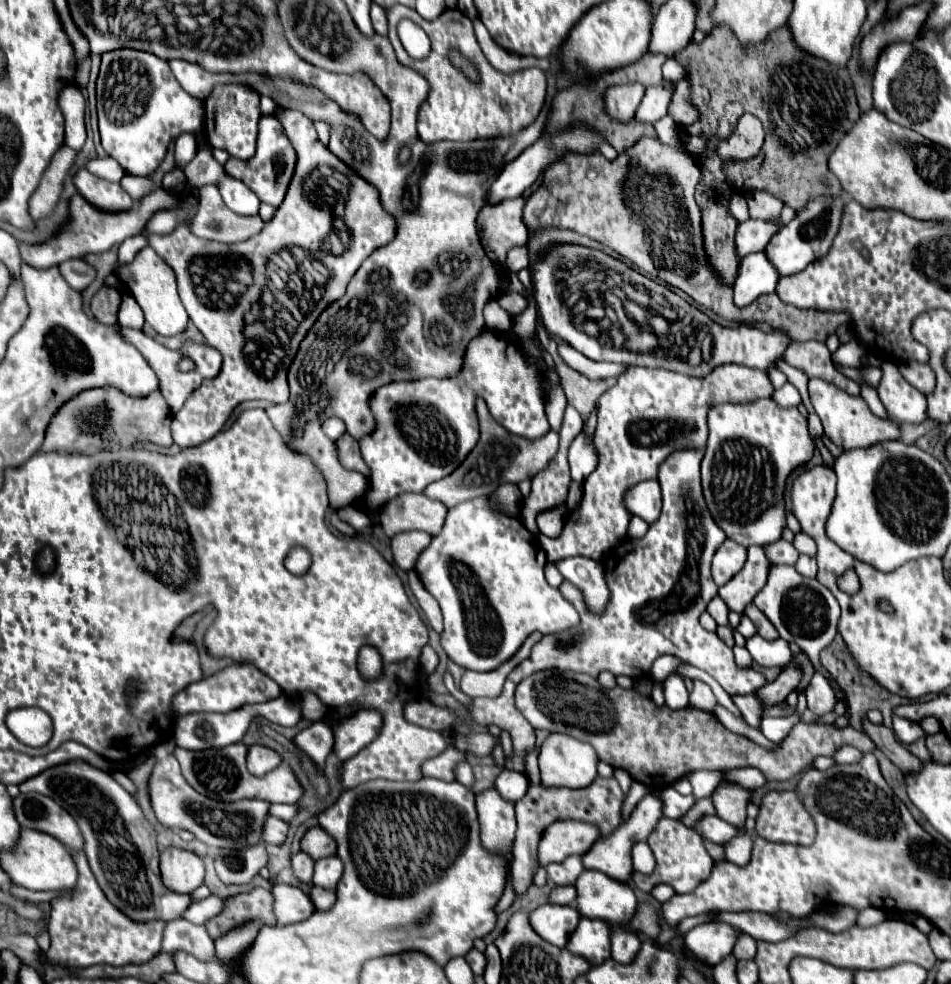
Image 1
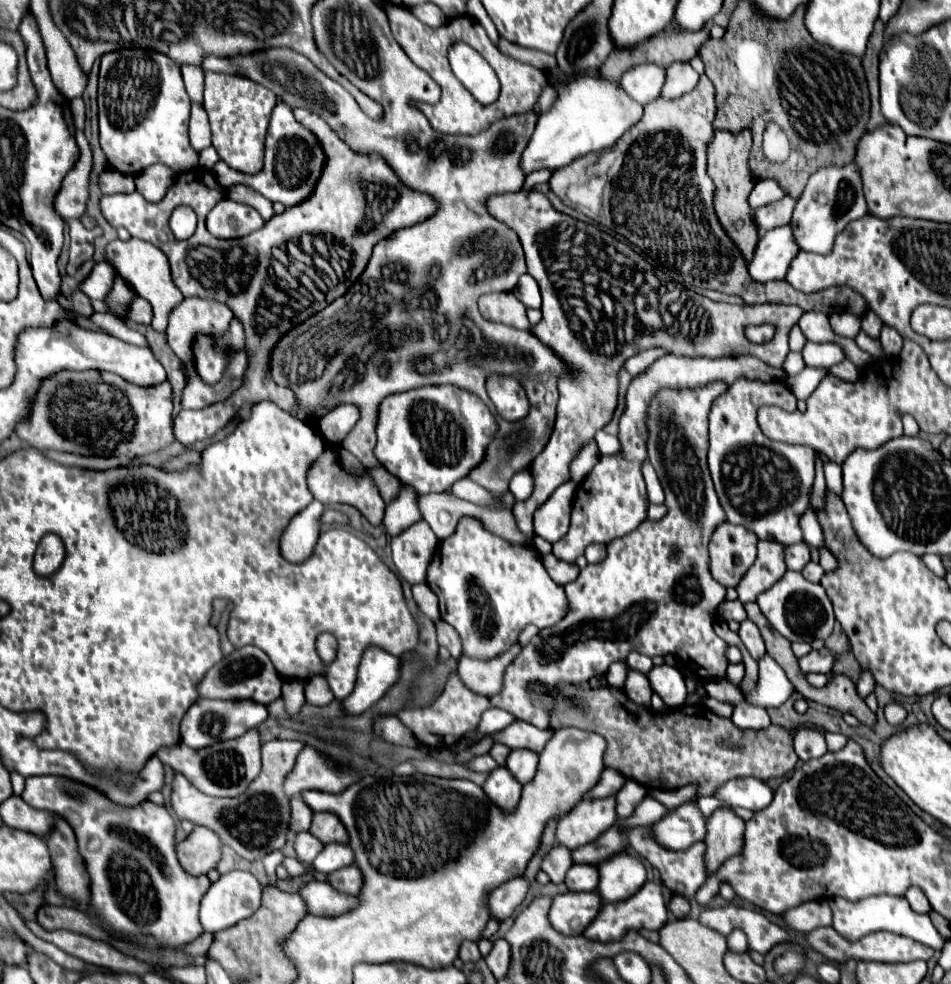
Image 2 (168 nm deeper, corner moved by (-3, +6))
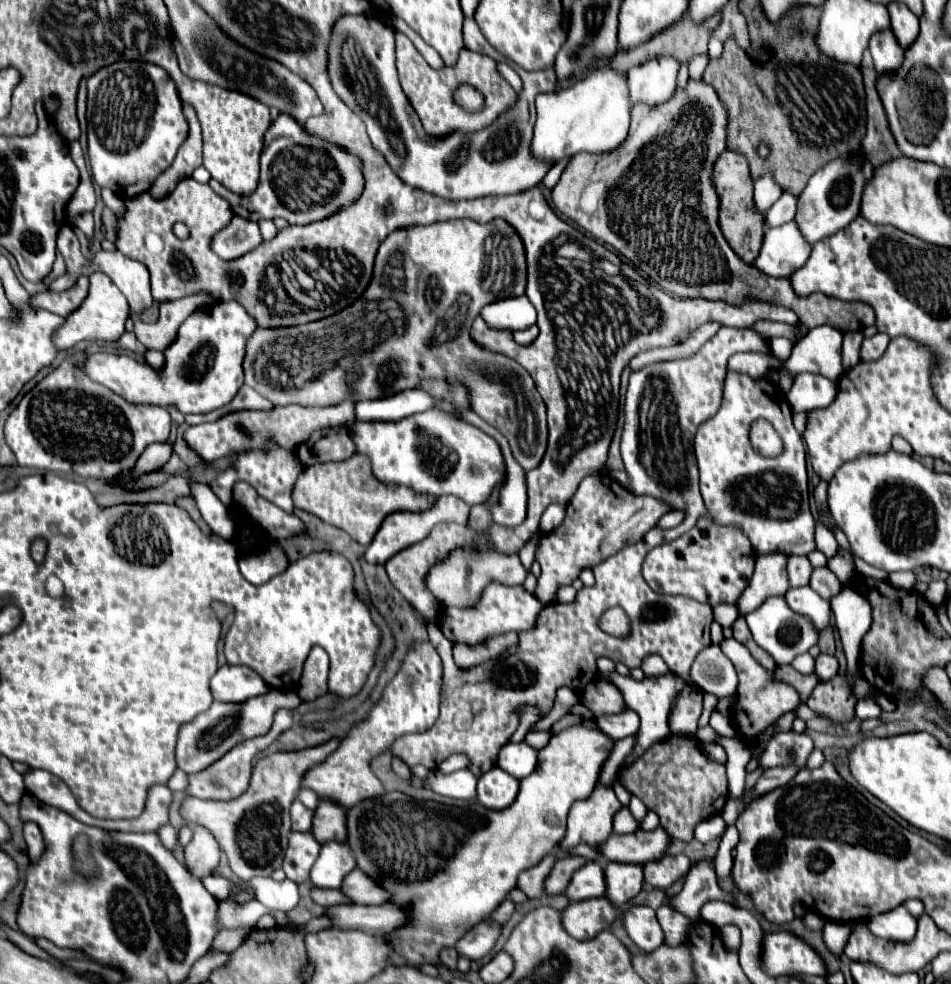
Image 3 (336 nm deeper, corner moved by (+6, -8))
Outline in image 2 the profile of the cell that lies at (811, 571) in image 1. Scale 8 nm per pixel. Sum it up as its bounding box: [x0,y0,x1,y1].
[802,561,824,581]

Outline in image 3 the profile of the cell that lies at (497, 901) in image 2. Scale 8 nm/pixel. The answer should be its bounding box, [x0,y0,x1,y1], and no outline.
[455,921,501,961]

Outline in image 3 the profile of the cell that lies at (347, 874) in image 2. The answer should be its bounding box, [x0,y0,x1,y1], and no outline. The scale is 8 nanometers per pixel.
[341,869,389,905]

